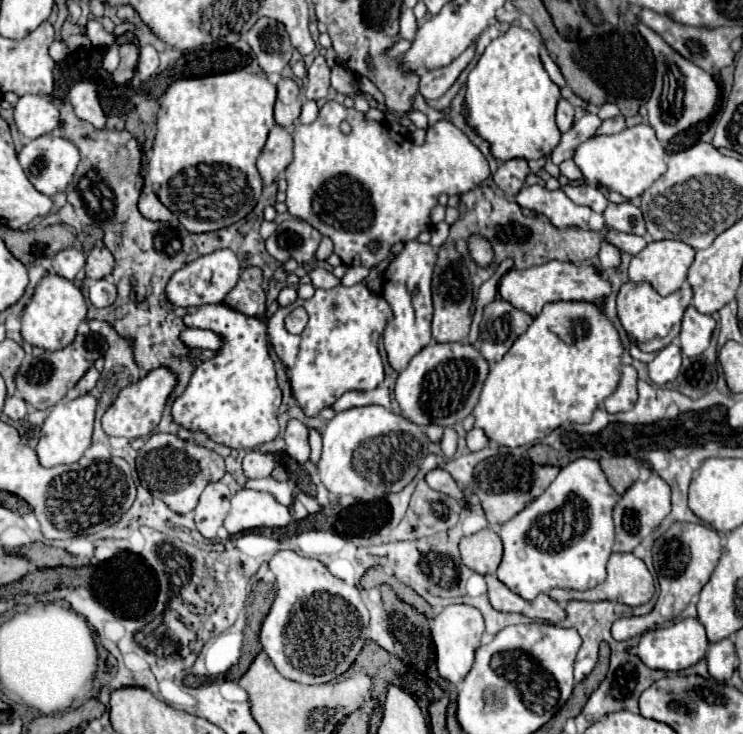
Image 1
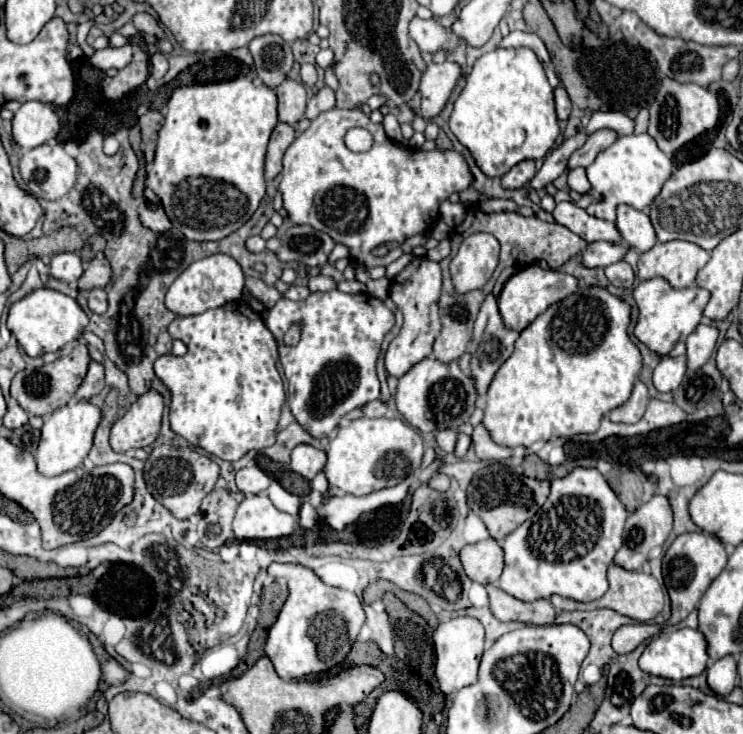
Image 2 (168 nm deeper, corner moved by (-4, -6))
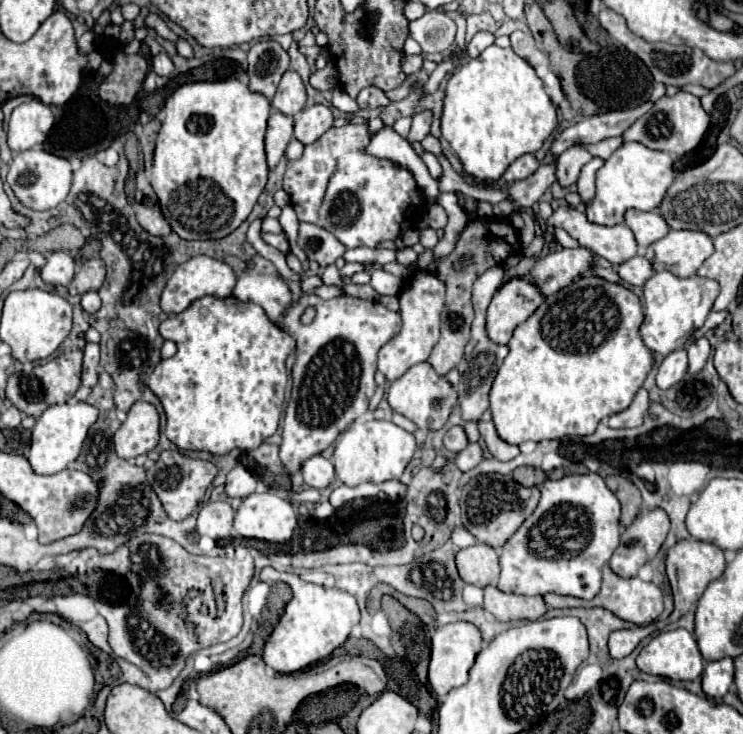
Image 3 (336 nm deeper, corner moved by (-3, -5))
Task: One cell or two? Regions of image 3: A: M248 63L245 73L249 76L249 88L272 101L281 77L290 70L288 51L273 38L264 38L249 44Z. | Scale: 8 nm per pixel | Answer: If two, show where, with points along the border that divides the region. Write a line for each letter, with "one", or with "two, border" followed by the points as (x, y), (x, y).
A: one

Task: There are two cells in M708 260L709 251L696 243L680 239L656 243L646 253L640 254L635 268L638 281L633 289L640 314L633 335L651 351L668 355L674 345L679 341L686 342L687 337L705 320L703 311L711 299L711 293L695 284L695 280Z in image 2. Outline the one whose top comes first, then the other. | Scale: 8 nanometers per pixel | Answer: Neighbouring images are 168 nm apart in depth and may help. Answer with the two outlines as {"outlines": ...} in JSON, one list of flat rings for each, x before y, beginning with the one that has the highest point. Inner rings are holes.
{"outlines":[[[675,239,656,243,646,253,641,253,636,269,636,279,648,280,663,277,676,289,695,284,698,271,710,260,710,252,691,243]],[[663,277,638,280,633,292,635,303,640,310,633,335,648,349,663,356,668,355,679,341,686,342,687,337,705,320,703,311,711,299,710,291,697,284,684,287,684,289,676,289]]]}

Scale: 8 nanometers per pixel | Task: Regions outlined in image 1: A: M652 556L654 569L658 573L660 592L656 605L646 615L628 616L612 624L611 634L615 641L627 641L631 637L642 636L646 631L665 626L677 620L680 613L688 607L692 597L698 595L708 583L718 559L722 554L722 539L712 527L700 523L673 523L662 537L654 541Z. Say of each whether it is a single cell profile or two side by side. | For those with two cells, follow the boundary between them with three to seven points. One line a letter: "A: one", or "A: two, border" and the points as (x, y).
A: one

